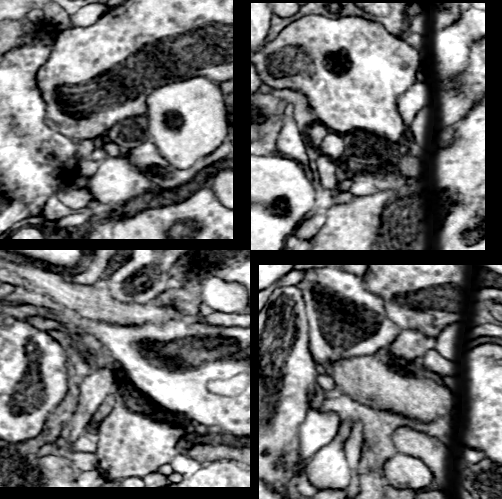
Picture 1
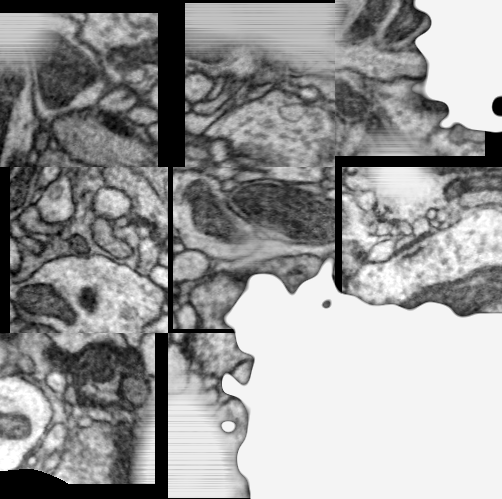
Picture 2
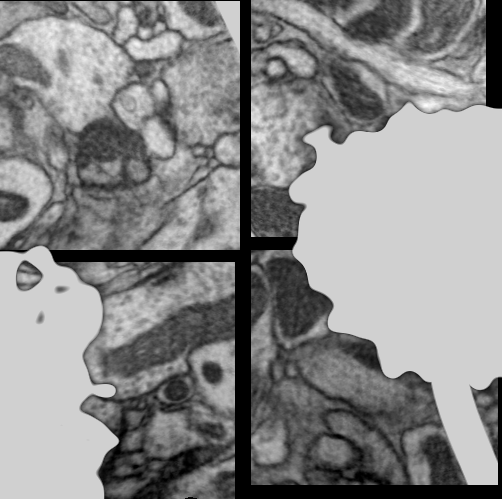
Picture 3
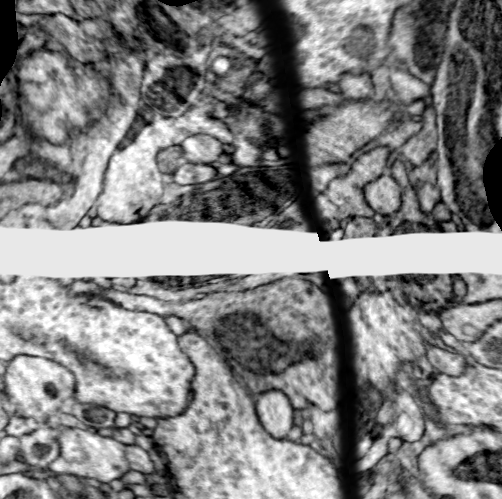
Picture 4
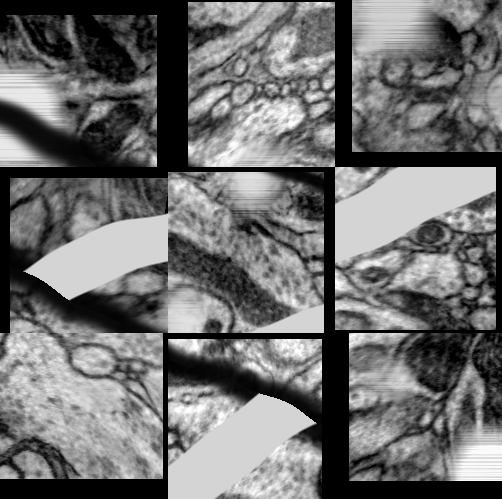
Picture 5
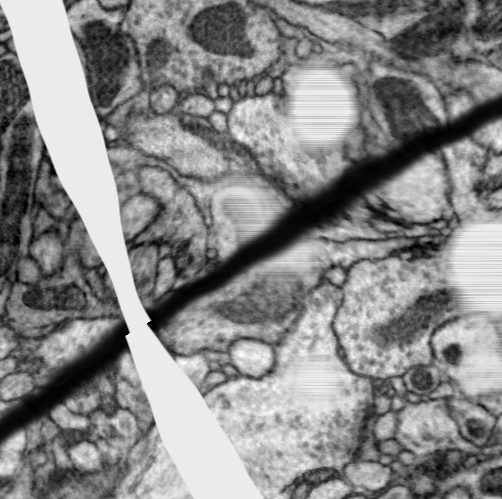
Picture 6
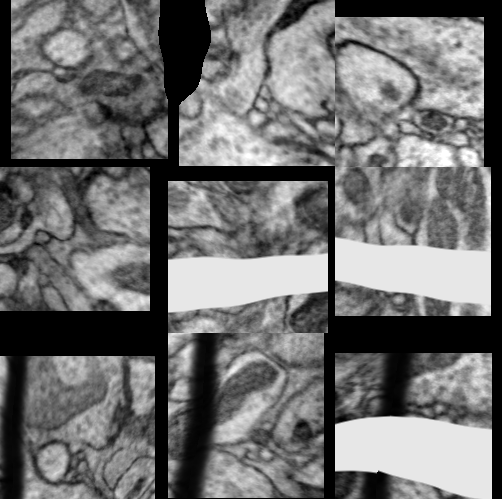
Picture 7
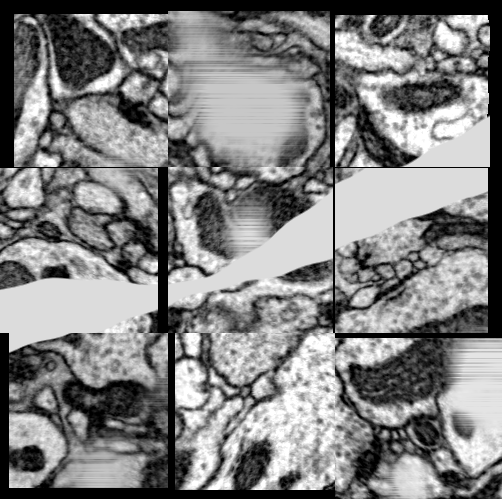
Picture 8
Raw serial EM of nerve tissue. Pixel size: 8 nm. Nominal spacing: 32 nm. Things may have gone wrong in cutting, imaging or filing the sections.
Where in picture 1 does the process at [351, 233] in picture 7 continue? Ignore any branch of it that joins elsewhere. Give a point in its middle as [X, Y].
[411, 345]

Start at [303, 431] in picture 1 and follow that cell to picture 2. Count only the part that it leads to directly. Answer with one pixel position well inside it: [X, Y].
[52, 168]

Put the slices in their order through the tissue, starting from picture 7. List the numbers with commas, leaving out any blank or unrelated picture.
7, 4, 6, 5, 3, 2, 8, 1

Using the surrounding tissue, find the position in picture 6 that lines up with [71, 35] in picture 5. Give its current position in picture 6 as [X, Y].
[469, 18]

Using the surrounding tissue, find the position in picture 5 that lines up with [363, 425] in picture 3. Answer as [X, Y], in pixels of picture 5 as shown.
[306, 370]

